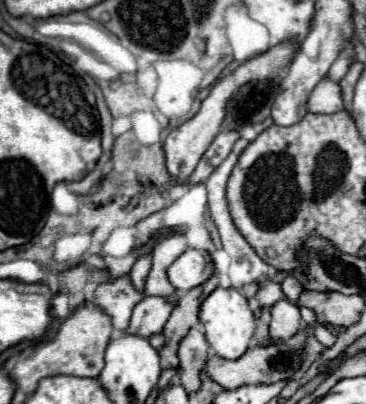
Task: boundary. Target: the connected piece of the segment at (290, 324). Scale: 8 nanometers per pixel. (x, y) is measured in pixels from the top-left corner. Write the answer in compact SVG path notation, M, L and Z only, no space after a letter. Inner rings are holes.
M280 299L272 307L272 321L270 321L270 337L272 339L288 339L292 337L302 325L302 317L296 305L288 299Z

